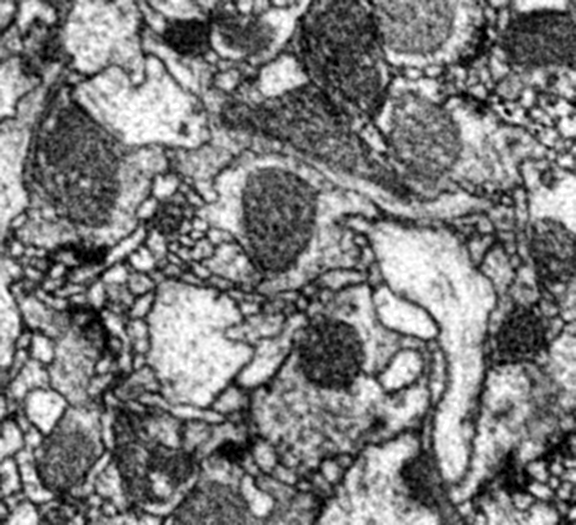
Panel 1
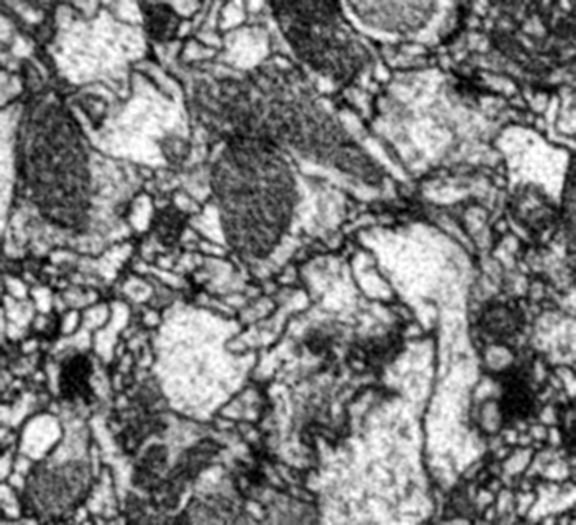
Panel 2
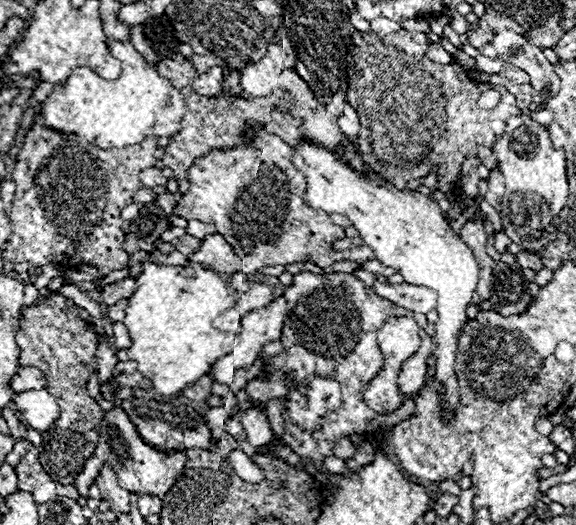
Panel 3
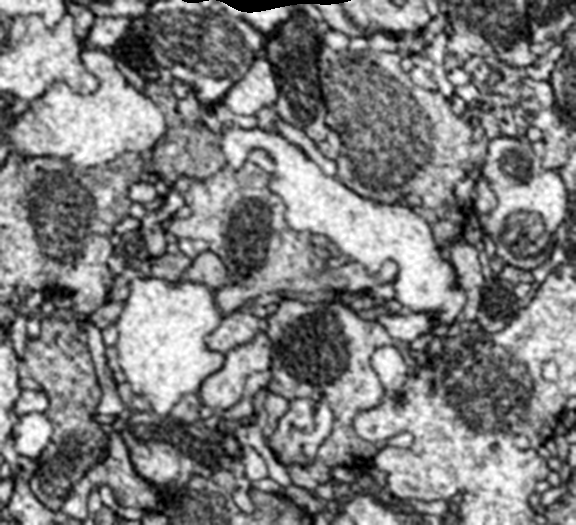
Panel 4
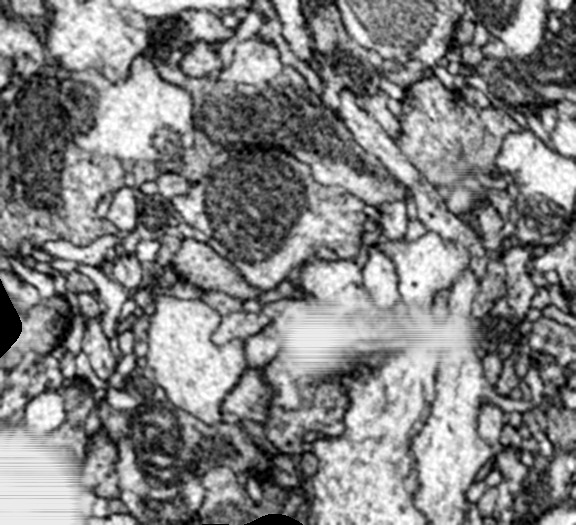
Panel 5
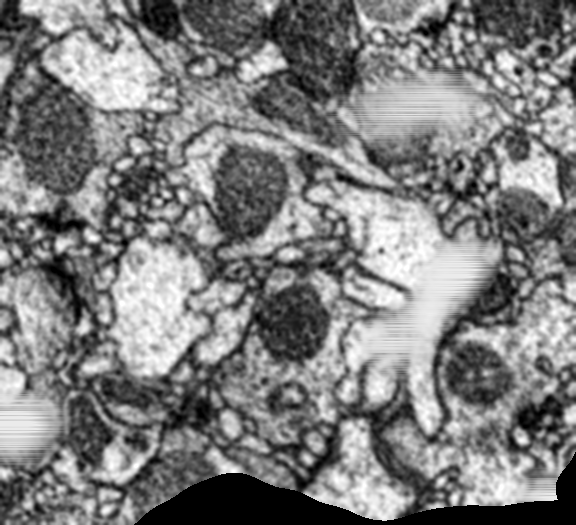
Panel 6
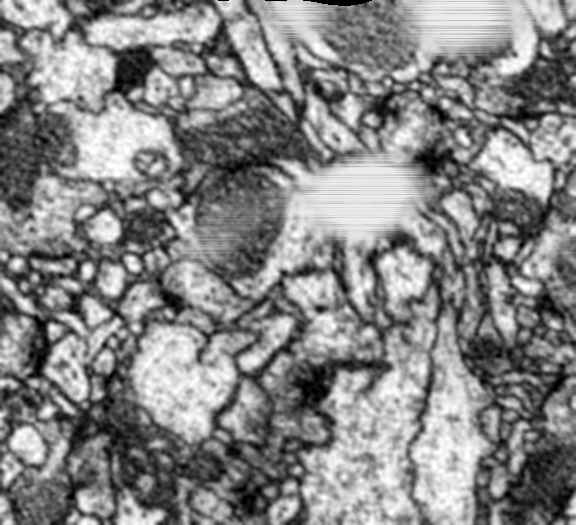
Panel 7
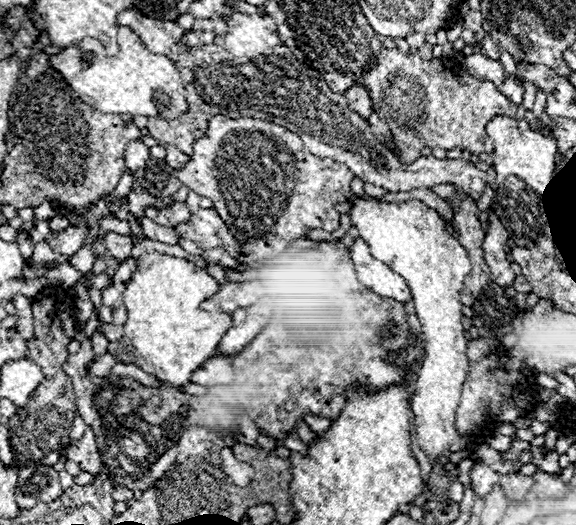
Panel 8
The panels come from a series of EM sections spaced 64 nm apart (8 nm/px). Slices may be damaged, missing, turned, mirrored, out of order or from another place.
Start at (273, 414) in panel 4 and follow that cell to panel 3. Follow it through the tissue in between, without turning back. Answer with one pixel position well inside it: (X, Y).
(274, 408)

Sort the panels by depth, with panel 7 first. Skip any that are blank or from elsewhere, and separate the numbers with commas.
7, 5, 2, 8, 1, 6, 3, 4

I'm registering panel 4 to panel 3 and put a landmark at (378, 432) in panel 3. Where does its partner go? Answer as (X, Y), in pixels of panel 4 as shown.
(366, 455)

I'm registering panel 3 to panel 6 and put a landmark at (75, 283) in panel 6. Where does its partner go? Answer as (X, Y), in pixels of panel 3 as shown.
(90, 313)

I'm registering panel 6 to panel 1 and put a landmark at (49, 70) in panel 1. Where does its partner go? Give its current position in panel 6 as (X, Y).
(20, 30)

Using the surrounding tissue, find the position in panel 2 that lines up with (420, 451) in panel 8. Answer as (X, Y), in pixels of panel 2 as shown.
(433, 469)

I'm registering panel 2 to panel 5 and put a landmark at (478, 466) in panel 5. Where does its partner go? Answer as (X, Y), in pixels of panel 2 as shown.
(480, 449)

